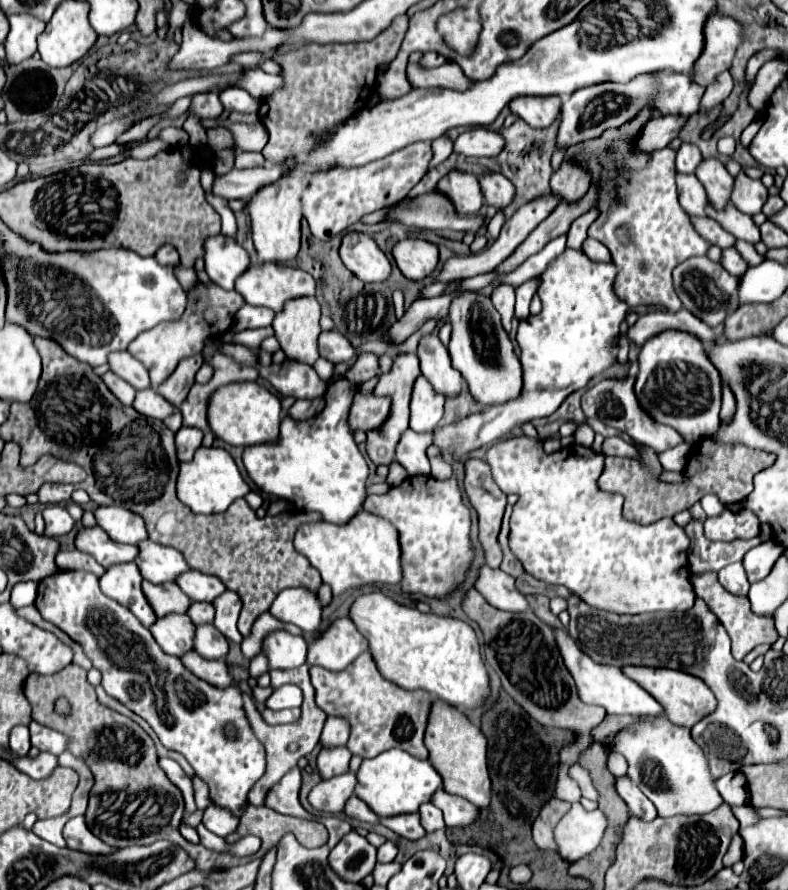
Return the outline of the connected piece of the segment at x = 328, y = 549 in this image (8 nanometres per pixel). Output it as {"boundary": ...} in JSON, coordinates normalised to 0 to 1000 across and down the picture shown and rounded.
{"boundary":[[[457,574],[457,581],[452,581],[452,585],[442,585],[442,590],[424,590],[414,585],[383,590],[376,597],[373,615],[391,626],[396,637],[404,639],[409,653],[421,660],[424,669],[434,669],[459,657],[503,657],[510,653],[510,617],[505,597],[485,581],[464,574]]]}

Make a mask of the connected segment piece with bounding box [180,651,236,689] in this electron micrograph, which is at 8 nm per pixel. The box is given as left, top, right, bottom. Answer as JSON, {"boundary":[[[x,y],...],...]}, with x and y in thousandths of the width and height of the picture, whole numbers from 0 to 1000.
{"boundary":[[[236,734],[234,738],[228,738],[234,743],[234,747],[254,763],[259,763],[261,767],[277,772],[277,774],[287,774],[287,772],[297,772],[299,763],[292,758],[292,752],[287,747],[287,743],[264,743],[254,736]]]}

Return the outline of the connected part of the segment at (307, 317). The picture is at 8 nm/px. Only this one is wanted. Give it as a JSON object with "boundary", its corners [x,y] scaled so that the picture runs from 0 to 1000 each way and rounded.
{"boundary":[[[401,336],[365,338],[360,352],[350,354],[345,367],[365,403],[386,410],[398,410],[404,406],[404,379],[409,370],[406,343]]]}

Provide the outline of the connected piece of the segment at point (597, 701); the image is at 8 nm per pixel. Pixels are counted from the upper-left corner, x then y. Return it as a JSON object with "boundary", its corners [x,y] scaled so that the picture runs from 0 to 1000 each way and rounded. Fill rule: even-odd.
{"boundary":[[[703,707],[706,711],[706,720],[711,725],[711,734],[716,738],[716,745],[721,747],[721,754],[726,756],[731,770],[734,770],[734,779],[736,785],[741,785],[741,790],[746,792],[761,792],[769,797],[772,803],[840,803],[843,794],[822,779],[817,776],[807,765],[797,763],[789,752],[774,752],[774,747],[754,747],[754,743],[749,738],[741,738],[741,734],[736,734],[734,725],[726,720],[726,716],[711,707]]]}

